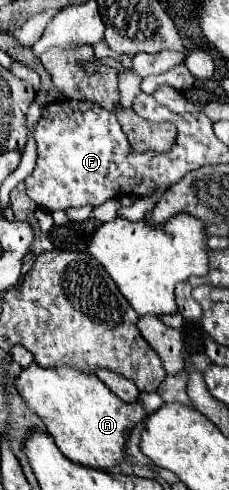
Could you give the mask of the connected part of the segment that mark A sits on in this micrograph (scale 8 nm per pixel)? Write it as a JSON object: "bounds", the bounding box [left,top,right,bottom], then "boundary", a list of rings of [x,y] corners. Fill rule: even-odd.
{"bounds":[17,365,163,469],"boundary":[[[31,365],[19,373],[17,389],[27,405],[43,419],[47,433],[55,439],[61,453],[69,461],[93,469],[109,469],[129,459],[129,433],[149,415],[149,411],[157,411],[163,405],[163,399],[157,393],[139,393],[141,397],[137,397],[137,401],[127,403],[111,393],[95,375],[67,365],[49,369]]]}

